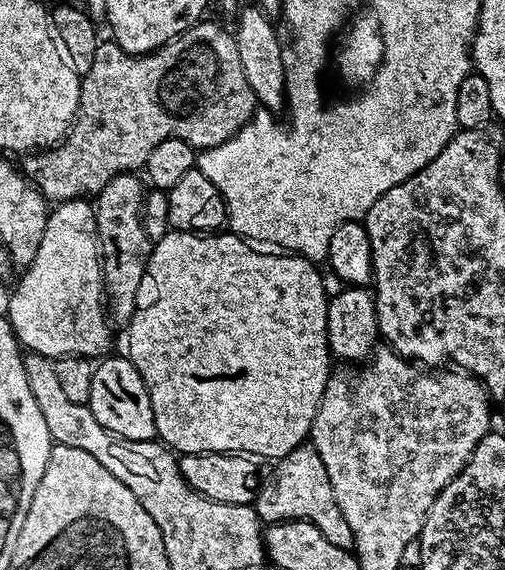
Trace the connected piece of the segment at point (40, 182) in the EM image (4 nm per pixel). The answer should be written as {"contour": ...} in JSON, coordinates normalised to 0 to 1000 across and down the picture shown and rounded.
{"contour":[[[408,37],[386,39],[362,60],[333,70],[297,95],[255,95],[224,70],[196,72],[190,98],[182,98],[182,119],[160,132],[154,202],[147,205],[139,230],[115,254],[61,268],[50,279],[50,304],[91,346],[93,356],[139,354],[145,347],[170,351],[192,344],[214,316],[279,300],[301,260],[335,242],[368,247],[394,265],[418,263],[422,256],[450,249],[459,237],[475,232],[485,214],[503,205],[507,174],[491,147],[491,133],[483,133],[483,112],[475,112],[475,91],[467,91],[461,58]]]}

